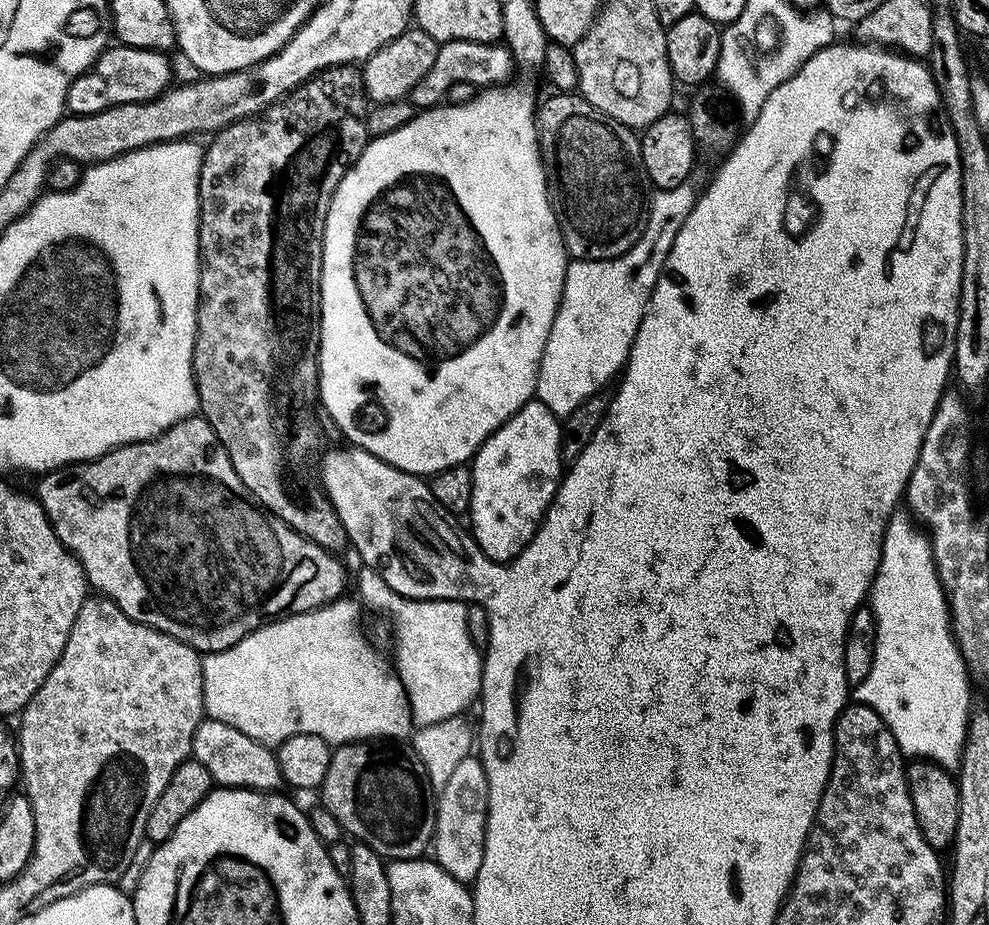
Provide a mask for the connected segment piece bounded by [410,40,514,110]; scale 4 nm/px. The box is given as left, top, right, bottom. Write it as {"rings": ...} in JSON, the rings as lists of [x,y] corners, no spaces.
{"rings":[[[453,40],[450,48],[452,52],[444,50],[434,58],[434,66],[430,66],[430,70],[426,70],[426,74],[422,74],[420,81],[412,87],[410,101],[412,100],[416,110],[437,107],[447,97],[454,82],[470,82],[476,89],[483,90],[507,85],[513,79],[511,78],[512,68],[514,69],[512,52],[503,43],[483,44],[469,40]]]}

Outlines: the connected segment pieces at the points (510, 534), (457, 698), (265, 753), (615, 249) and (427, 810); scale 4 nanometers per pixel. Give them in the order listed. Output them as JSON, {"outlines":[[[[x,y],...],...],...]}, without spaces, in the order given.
{"outlines":[[[[533,398],[476,451],[470,464],[474,478],[470,531],[490,559],[514,559],[543,524],[562,479],[560,425],[557,416],[541,400]]],[[[365,567],[363,571],[359,599],[365,605],[368,603],[374,611],[388,616],[389,622],[392,623],[392,636],[396,639],[394,667],[408,695],[413,725],[419,729],[467,713],[467,708],[471,704],[473,707],[474,701],[479,697],[482,674],[486,671],[481,649],[476,648],[471,641],[467,629],[468,604],[459,600],[411,600],[390,590],[390,586],[382,582],[382,578],[373,568]]],[[[201,720],[192,738],[191,759],[202,762],[210,770],[217,785],[230,788],[254,788],[258,792],[275,792],[284,784],[284,775],[276,761],[276,753],[269,745],[259,744],[254,738],[246,738],[242,730],[226,726],[226,722]]],[[[556,92],[551,95],[545,100],[543,97],[536,109],[536,136],[540,140],[540,159],[543,160],[545,169],[549,173],[556,172],[556,177],[553,175],[550,180],[550,199],[556,215],[556,227],[560,229],[560,242],[572,260],[613,260],[622,254],[626,254],[626,250],[630,250],[630,246],[634,246],[634,242],[638,242],[646,223],[646,191],[644,192],[643,186],[640,185],[642,165],[640,163],[639,135],[622,122],[602,114],[602,110],[590,106],[590,102],[586,102],[583,96],[579,94]]],[[[353,742],[333,747],[330,766],[326,770],[326,778],[322,778],[318,789],[318,795],[320,795],[318,800],[326,810],[330,810],[330,814],[334,814],[334,818],[338,818],[338,822],[344,827],[345,833],[349,837],[353,836],[351,838],[353,841],[370,846],[379,856],[383,856],[388,860],[415,860],[423,857],[429,851],[432,834],[436,831],[436,805],[434,803],[434,792],[429,787],[427,771],[422,761],[407,747],[405,747],[406,749],[400,747],[404,746],[396,742]]]]}

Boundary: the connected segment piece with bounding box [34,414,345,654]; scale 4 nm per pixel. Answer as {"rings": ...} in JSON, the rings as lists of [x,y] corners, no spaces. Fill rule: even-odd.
{"rings":[[[199,414],[170,426],[161,436],[156,436],[153,440],[122,444],[119,448],[111,448],[105,456],[98,456],[95,460],[69,464],[43,473],[39,480],[40,485],[37,486],[36,492],[34,491],[35,499],[43,506],[58,538],[76,556],[89,585],[99,595],[113,600],[124,614],[134,618],[134,622],[142,622],[154,630],[170,634],[186,642],[201,654],[226,650],[262,625],[275,621],[285,614],[309,612],[321,608],[324,604],[331,604],[333,600],[339,600],[345,595],[344,568],[336,561],[339,559],[333,553],[322,550],[322,546],[302,538],[302,534],[286,526],[286,522],[282,522],[271,512],[261,508],[259,502],[250,494],[250,490],[242,486],[242,478],[234,474],[234,466],[226,450],[218,442],[218,434],[214,434],[210,422],[206,422]]]}

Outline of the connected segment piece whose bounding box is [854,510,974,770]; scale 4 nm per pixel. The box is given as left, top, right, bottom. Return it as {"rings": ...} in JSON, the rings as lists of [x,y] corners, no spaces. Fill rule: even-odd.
{"rings":[[[907,511],[893,512],[886,526],[882,558],[870,593],[870,607],[876,616],[876,649],[874,666],[861,684],[855,685],[854,696],[859,703],[873,708],[886,722],[890,734],[905,757],[932,760],[952,770],[959,765],[968,733],[968,713],[973,707],[972,692],[968,689],[970,673],[952,634],[950,605],[936,572],[932,557],[932,541],[923,527]]]}

